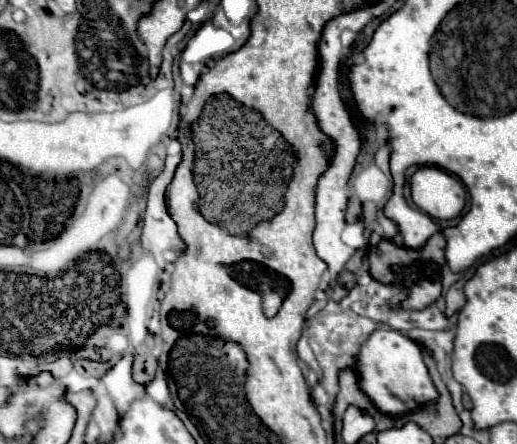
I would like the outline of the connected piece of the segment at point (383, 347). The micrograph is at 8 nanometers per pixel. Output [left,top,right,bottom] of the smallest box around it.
[354,328,438,416]

